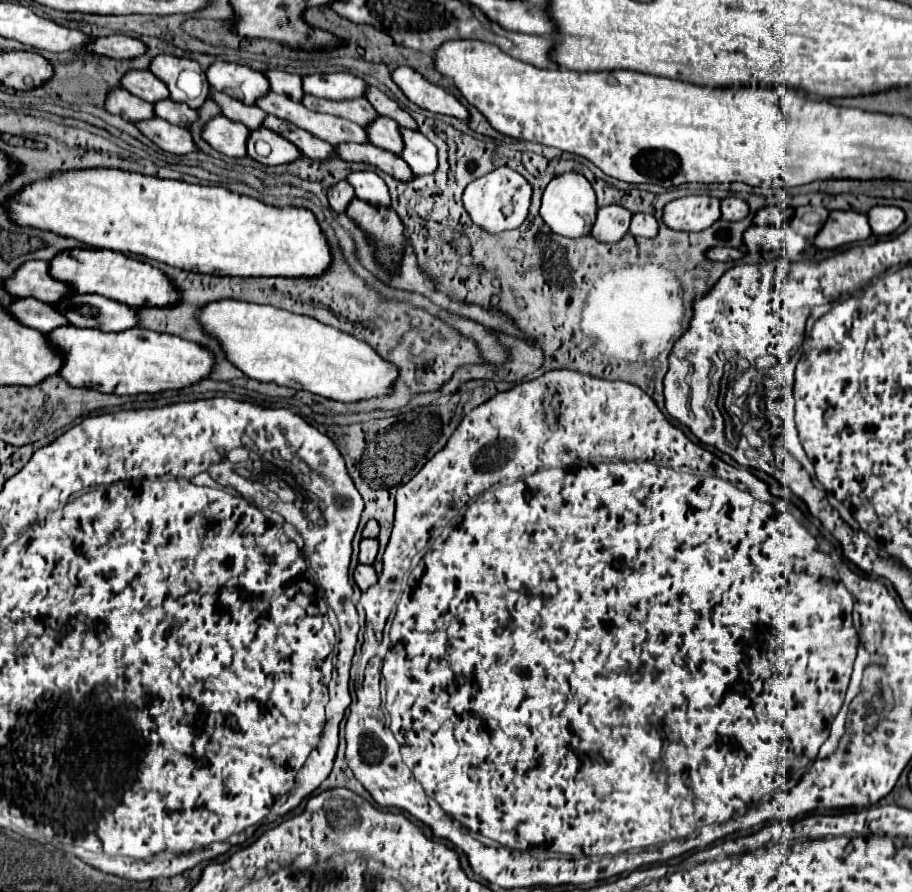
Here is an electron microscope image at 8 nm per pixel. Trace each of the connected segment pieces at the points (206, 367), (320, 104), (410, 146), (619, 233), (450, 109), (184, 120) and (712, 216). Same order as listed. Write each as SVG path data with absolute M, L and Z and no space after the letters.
M62 326L52 330L50 342L64 350L64 366L60 376L72 386L92 388L106 394L156 394L164 390L182 390L208 378L216 366L212 350L188 342L180 336L162 334L146 328L130 328L124 332L102 332L90 328Z
M304 94L302 104L314 112L326 112L332 116L340 116L346 120L352 120L356 124L360 124L362 128L372 122L378 112L372 108L372 104L366 98L356 98L350 102L332 102L332 100L324 100L324 98L314 98L310 94Z
M400 128L400 134L404 136L404 152L400 156L410 166L410 170L416 176L432 174L438 168L436 146L418 130Z
M604 206L596 212L596 222L592 226L592 236L600 242L618 242L626 236L630 228L632 214L624 206Z
M400 66L392 72L392 78L400 86L400 90L406 94L406 98L410 102L414 102L416 106L420 106L422 110L454 116L460 120L470 118L470 112L466 110L464 104L458 102L458 98L454 94L450 94L442 86L428 82L416 70L412 70L408 66Z
M160 100L160 102L154 102L154 110L156 110L156 116L176 124L176 126L188 126L196 120L196 110L188 108L186 104L182 102L174 102L174 100Z
M684 196L664 206L662 220L672 230L700 232L720 218L720 200L712 196Z

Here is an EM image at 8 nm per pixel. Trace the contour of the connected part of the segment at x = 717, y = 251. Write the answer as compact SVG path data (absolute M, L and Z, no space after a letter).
M712 248L706 252L706 258L716 262L730 262L730 260L740 260L742 252L736 248Z

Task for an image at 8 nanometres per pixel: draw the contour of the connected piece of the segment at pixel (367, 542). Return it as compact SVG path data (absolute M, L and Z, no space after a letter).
M364 538L360 542L360 562L362 564L372 564L374 558L376 558L376 552L378 552L378 540L376 538Z

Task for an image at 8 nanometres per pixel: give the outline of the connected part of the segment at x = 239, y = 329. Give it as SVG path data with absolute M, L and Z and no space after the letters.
M236 300L212 302L202 308L200 324L206 334L216 336L228 360L258 382L274 382L352 404L388 396L400 376L398 368L376 354L370 344L310 316L292 314L274 306Z

